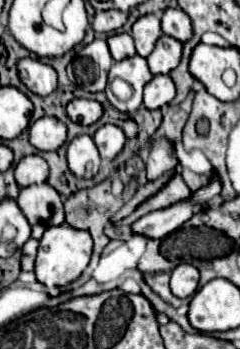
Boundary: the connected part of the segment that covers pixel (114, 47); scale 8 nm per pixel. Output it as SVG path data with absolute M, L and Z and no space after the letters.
M119 32L119 34L113 34L107 38L107 44L109 44L109 50L111 50L111 56L113 60L123 60L123 58L129 58L129 56L135 56L135 44L133 44L133 38L125 32Z

